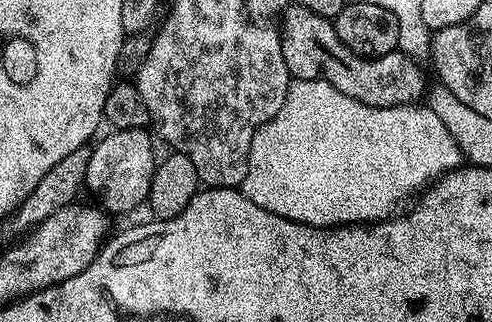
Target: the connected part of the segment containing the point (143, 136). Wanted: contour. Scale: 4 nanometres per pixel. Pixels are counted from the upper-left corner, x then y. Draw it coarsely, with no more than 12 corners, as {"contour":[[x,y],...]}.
{"contour":[[149,130],[91,148],[85,188],[109,214],[147,202],[157,157]]}

